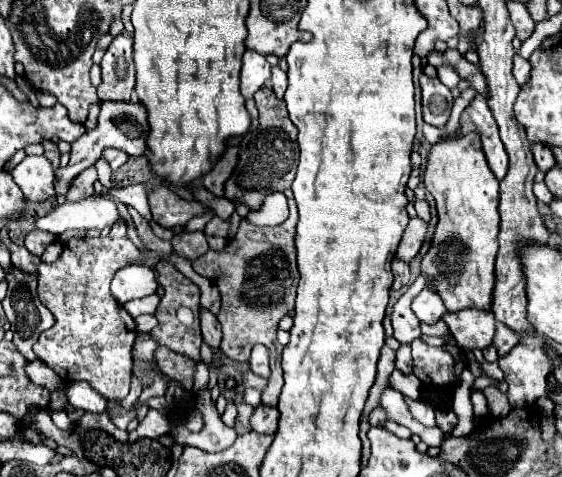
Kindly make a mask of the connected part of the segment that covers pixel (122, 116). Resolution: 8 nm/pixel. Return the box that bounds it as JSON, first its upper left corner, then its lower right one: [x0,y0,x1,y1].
[55,102,149,196]

